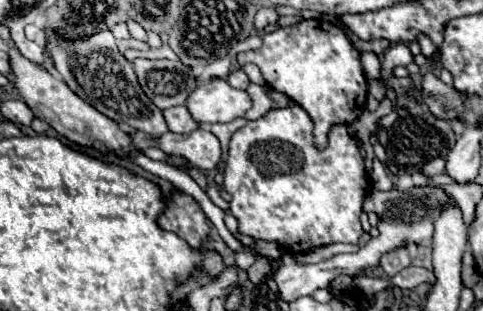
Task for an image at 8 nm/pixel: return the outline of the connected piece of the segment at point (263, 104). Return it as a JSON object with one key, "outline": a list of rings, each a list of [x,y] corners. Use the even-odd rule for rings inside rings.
{"outline":[[[251,84],[251,86],[247,88],[247,92],[249,92],[251,100],[253,100],[253,108],[245,114],[247,120],[259,120],[261,116],[265,116],[269,110],[275,108],[275,102],[273,102],[265,92],[263,92],[261,86]]]}

